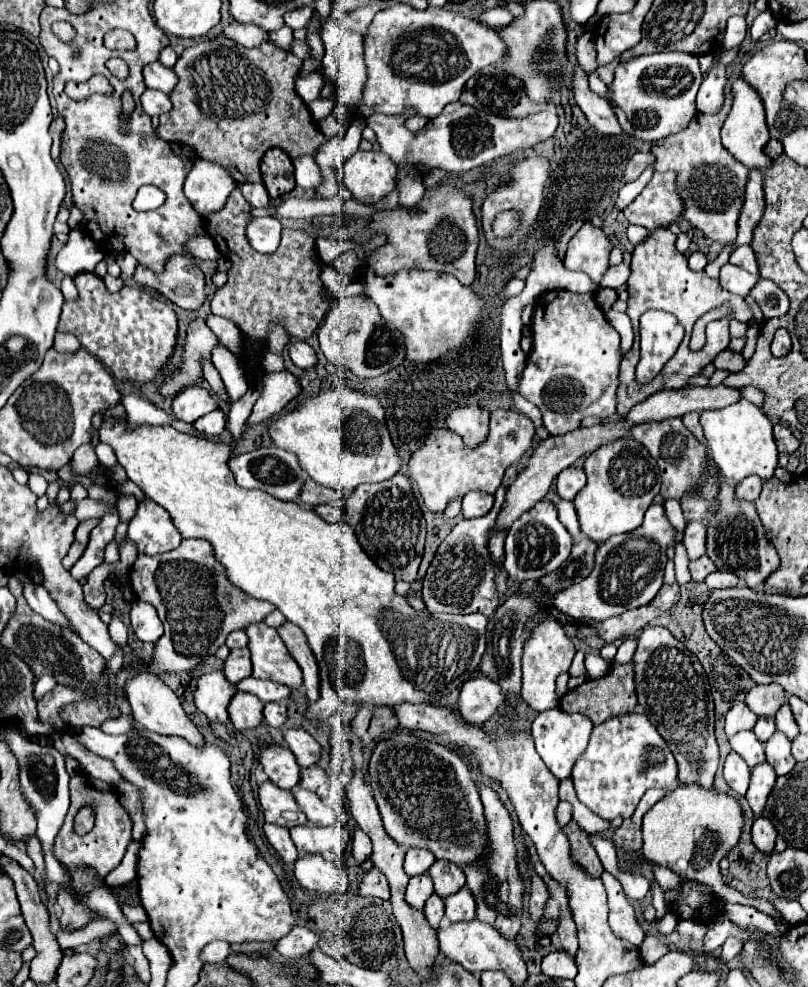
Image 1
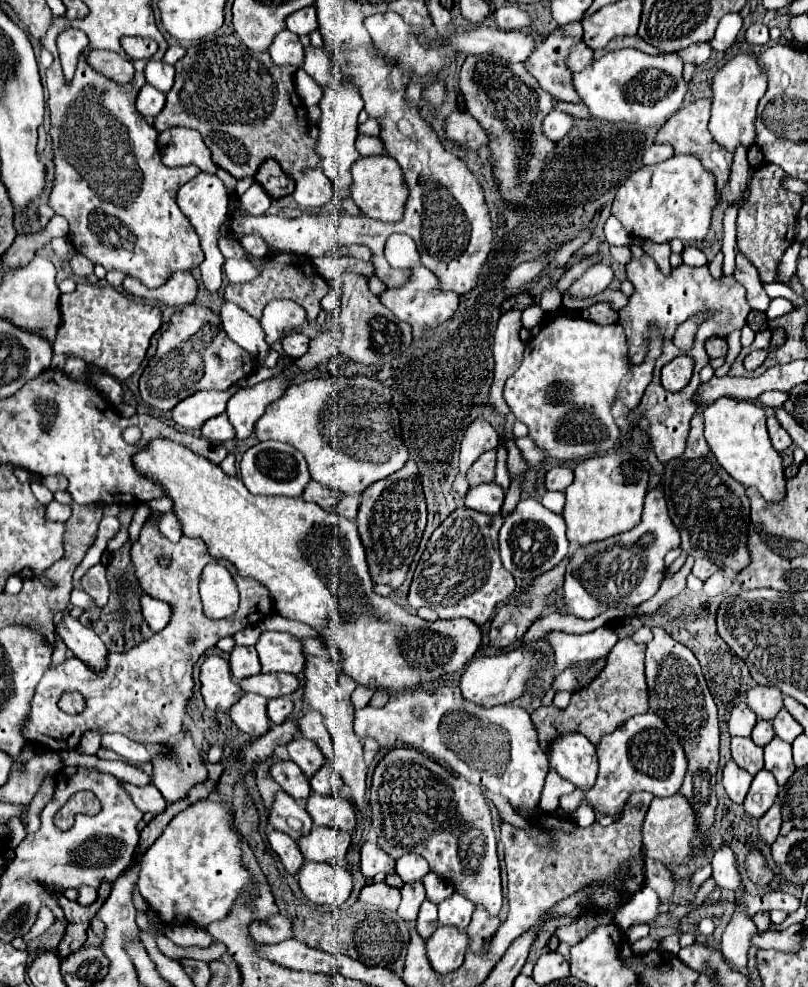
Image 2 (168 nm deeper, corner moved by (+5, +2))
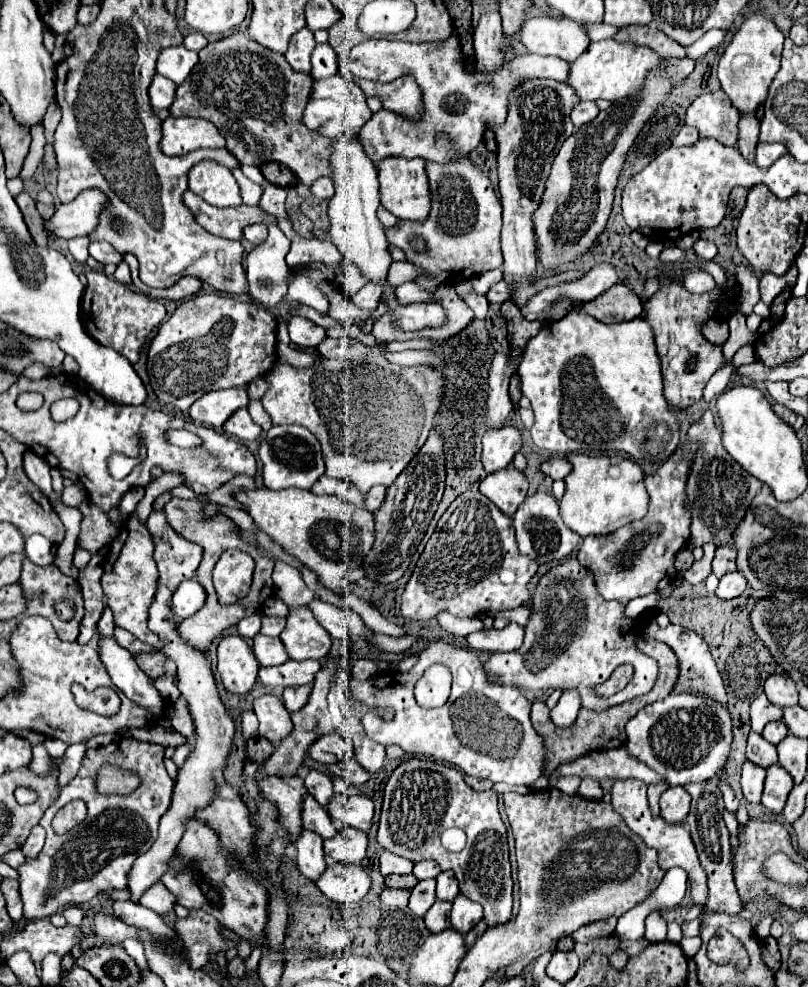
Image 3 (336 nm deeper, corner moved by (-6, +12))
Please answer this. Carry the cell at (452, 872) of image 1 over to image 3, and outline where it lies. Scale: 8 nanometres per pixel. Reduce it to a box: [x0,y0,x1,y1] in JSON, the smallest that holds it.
[436,872,460,902]

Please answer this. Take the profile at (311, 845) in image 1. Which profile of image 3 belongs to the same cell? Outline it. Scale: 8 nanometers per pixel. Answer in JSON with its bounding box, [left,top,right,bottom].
[324,826,368,864]

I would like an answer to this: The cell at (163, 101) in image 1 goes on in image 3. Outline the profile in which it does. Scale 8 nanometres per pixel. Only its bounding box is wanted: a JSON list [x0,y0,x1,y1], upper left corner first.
[148,74,176,110]

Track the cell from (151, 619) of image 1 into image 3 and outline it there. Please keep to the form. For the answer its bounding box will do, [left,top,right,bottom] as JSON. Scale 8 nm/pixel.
[172,580,206,618]

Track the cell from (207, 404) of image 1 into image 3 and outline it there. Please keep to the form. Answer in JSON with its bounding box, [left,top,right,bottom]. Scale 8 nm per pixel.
[190,388,248,430]

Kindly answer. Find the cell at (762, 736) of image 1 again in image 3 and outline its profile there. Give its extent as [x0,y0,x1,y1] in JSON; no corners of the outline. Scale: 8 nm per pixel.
[762,720,788,744]

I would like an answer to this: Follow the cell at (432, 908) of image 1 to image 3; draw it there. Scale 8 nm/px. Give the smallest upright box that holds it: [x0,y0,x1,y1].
[424,900,452,932]

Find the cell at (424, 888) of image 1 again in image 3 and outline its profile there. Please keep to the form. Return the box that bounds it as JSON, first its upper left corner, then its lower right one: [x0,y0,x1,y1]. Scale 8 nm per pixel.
[408,880,436,918]

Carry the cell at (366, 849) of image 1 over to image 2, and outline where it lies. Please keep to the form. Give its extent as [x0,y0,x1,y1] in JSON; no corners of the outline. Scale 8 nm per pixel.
[361,842,395,878]

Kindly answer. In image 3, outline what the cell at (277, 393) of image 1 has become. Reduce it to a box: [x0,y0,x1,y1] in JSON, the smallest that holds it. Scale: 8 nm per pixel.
[352,282,380,310]

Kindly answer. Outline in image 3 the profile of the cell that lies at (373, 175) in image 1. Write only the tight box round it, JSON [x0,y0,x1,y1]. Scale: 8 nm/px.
[378,158,430,222]

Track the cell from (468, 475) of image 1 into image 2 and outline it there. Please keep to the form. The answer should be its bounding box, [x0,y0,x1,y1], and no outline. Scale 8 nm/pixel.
[467,448,497,488]

